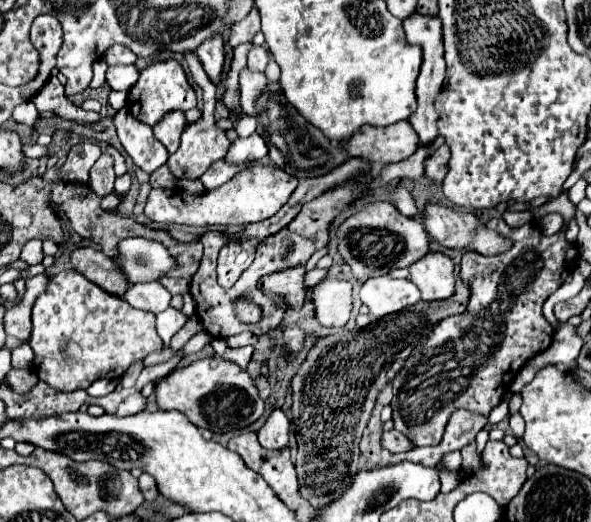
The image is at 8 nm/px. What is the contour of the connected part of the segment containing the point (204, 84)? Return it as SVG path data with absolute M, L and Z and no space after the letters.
M191 50L191 52L183 54L183 56L185 56L185 60L187 60L187 64L189 64L189 72L191 72L195 84L203 90L203 102L205 102L205 106L203 106L203 118L201 118L199 122L191 124L189 130L185 130L185 132L181 134L179 150L169 156L167 166L169 166L171 174L175 174L177 180L179 180L179 178L195 180L195 178L199 178L215 160L221 160L221 158L225 156L225 152L227 152L227 148L229 148L231 142L227 140L225 132L215 126L215 120L213 120L213 110L215 110L215 104L217 104L217 102L215 102L215 84L211 82L209 74L205 72L205 68L203 68L201 60L197 58L197 52L195 52L195 50Z

